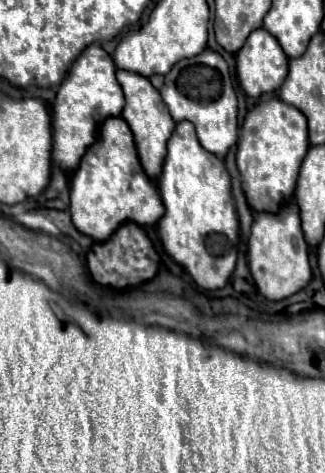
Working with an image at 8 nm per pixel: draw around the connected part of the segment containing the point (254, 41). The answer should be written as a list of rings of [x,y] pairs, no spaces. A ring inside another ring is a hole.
[[[263,27],[255,29],[247,37],[245,45],[237,51],[235,59],[237,59],[237,77],[239,77],[239,83],[241,83],[243,91],[247,95],[251,95],[251,97],[263,97],[263,95],[275,93],[281,87],[281,83],[283,83],[283,79],[287,75],[287,63],[289,63],[289,59],[285,55],[285,51],[281,49],[281,45],[277,43],[277,39],[273,39],[273,35],[269,35],[269,31],[265,31]]]

